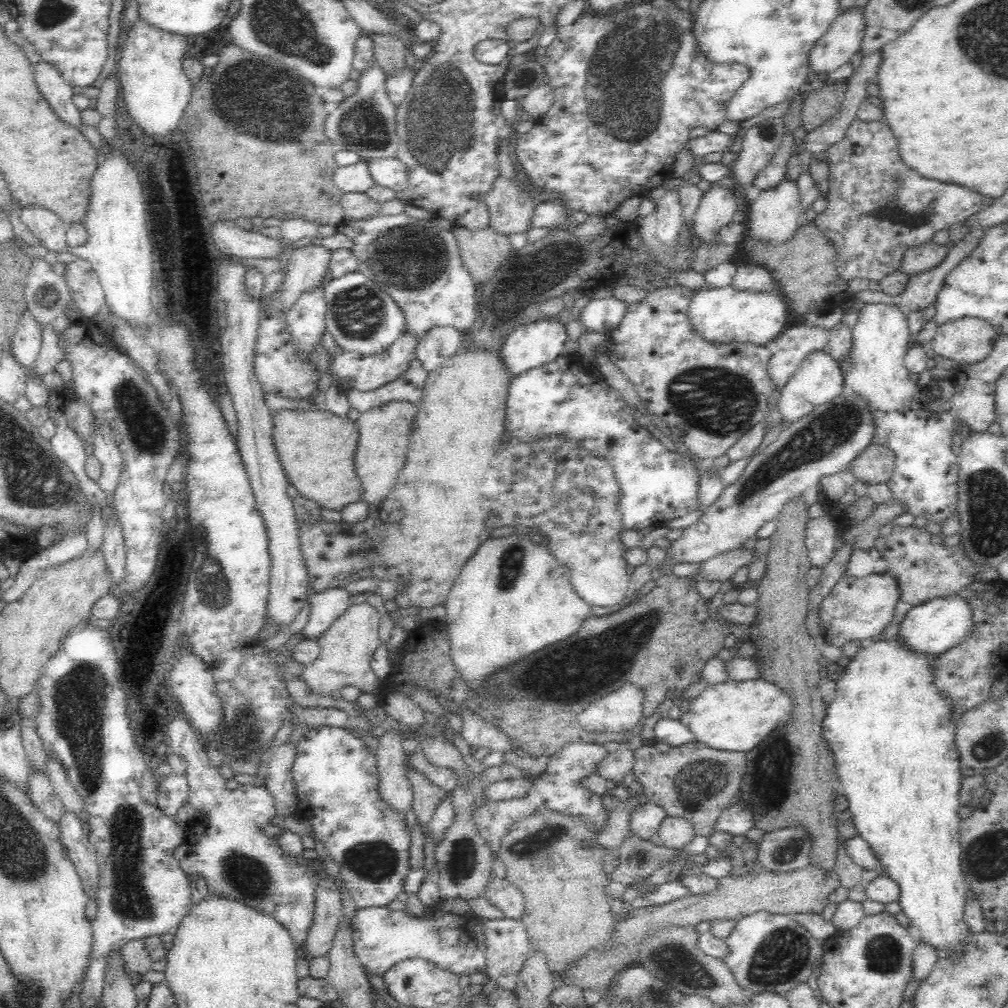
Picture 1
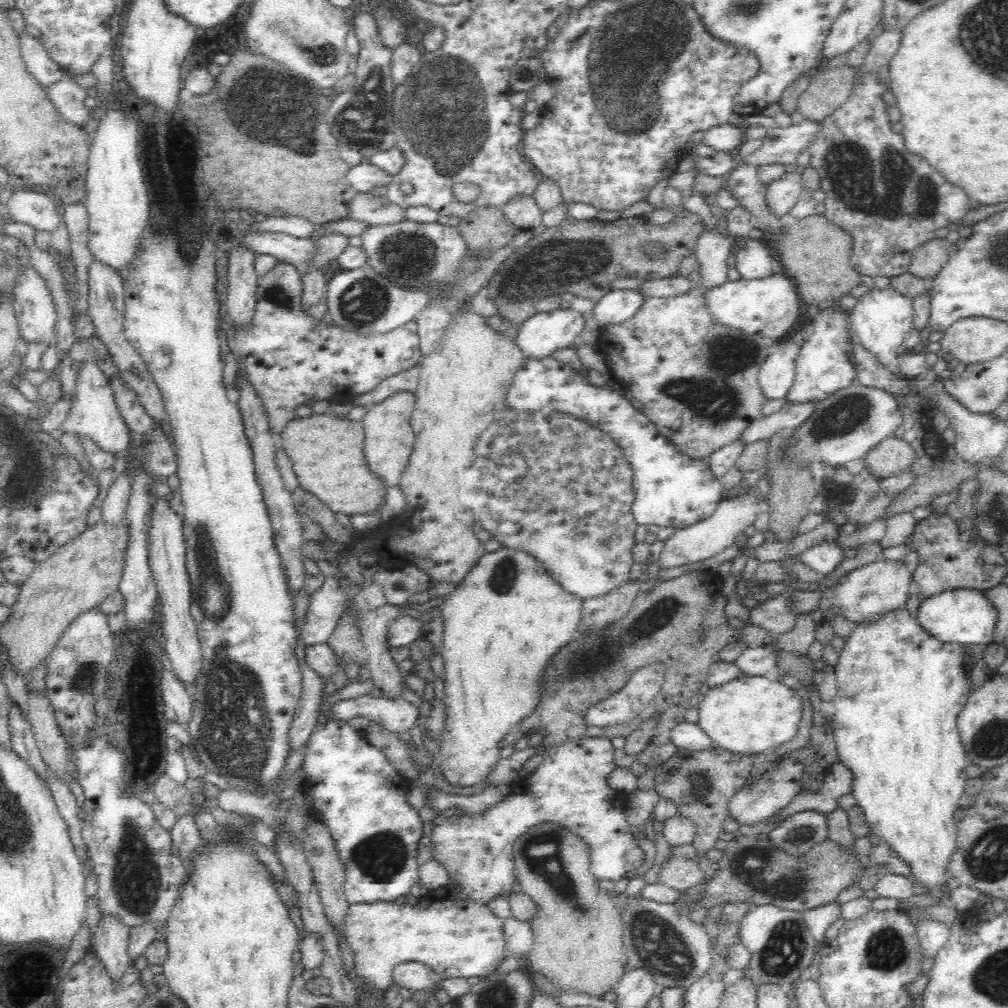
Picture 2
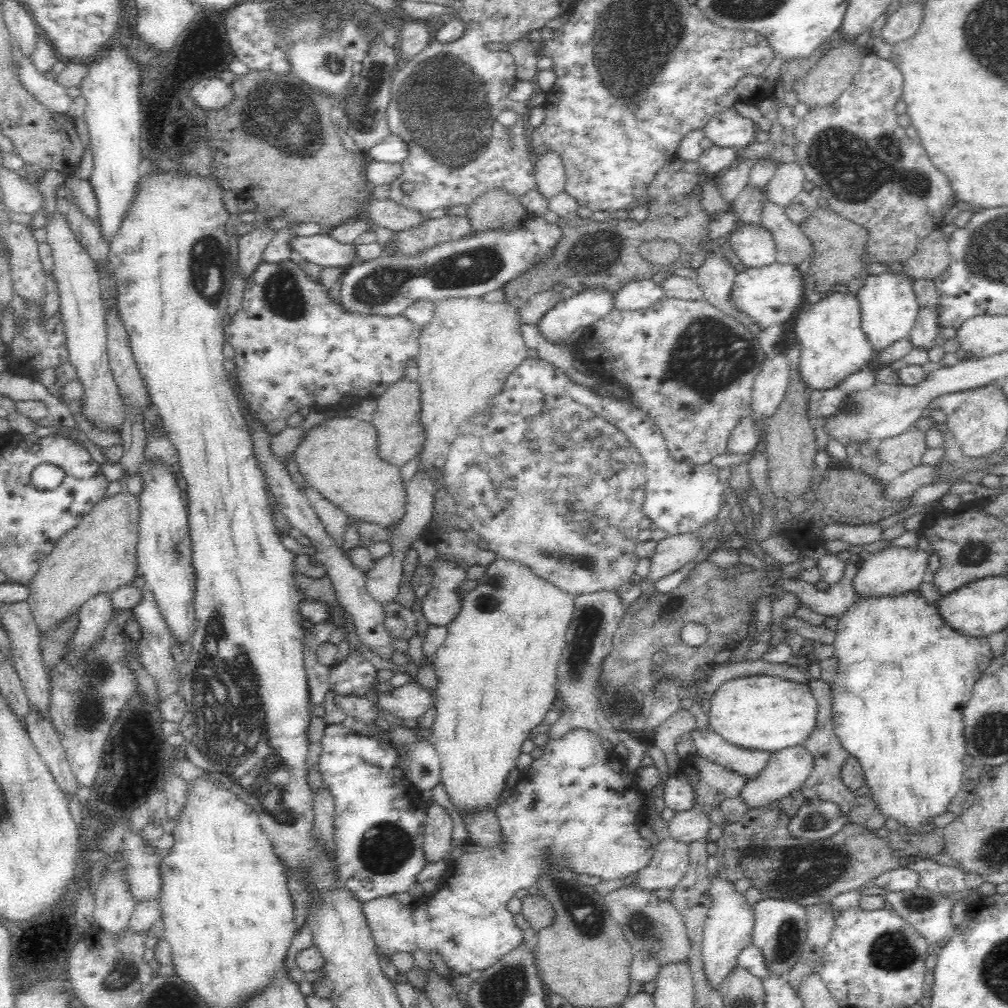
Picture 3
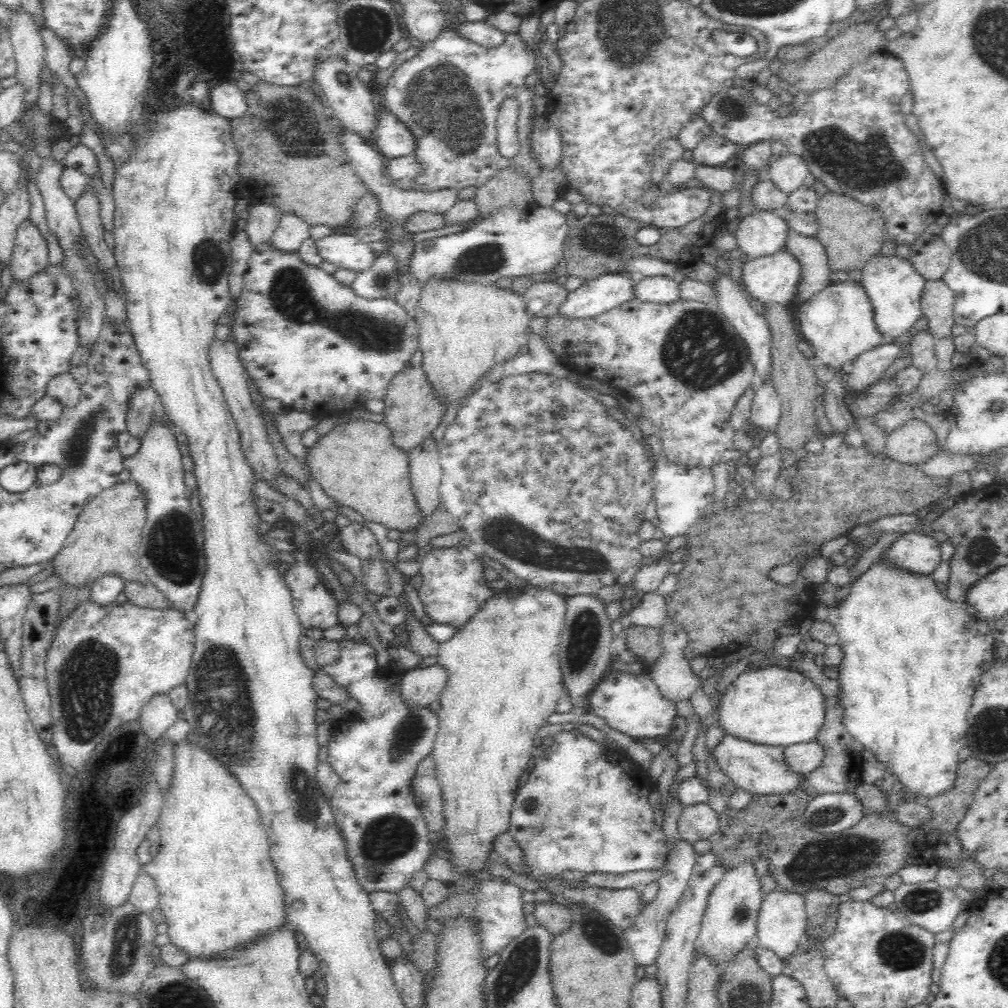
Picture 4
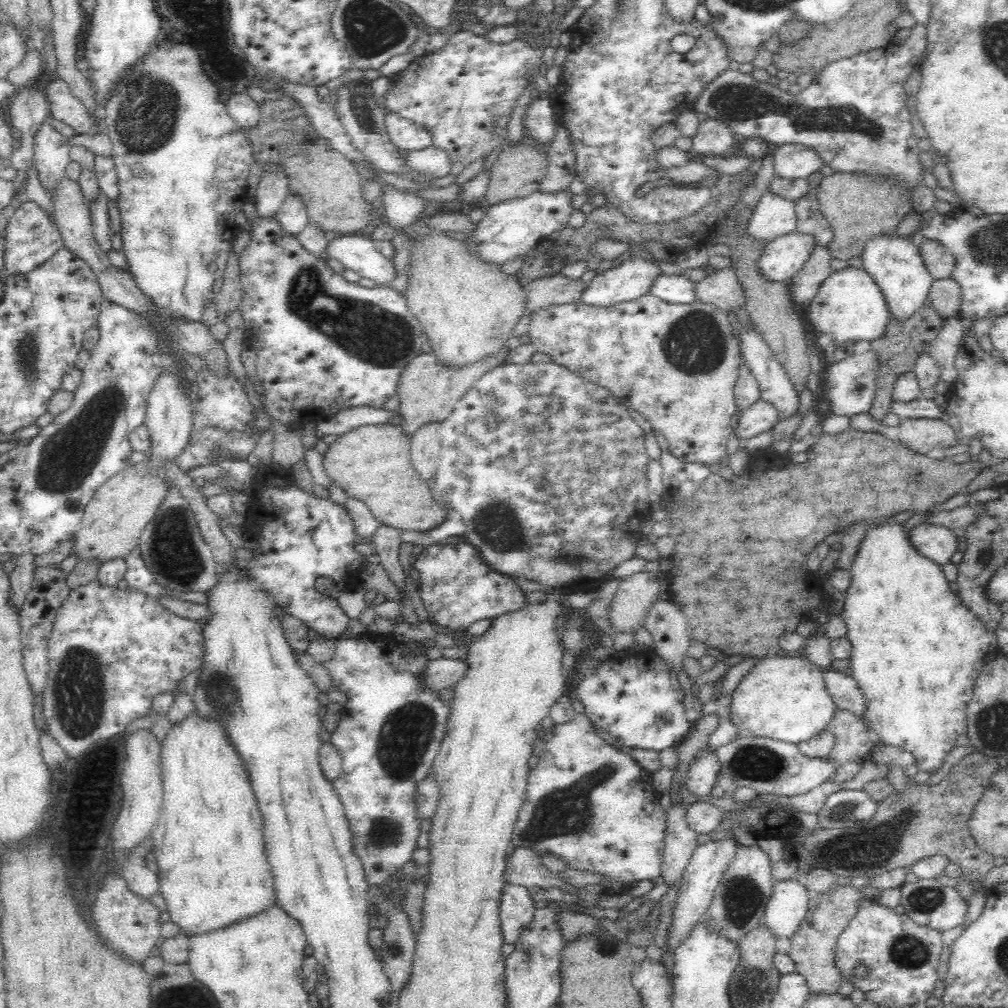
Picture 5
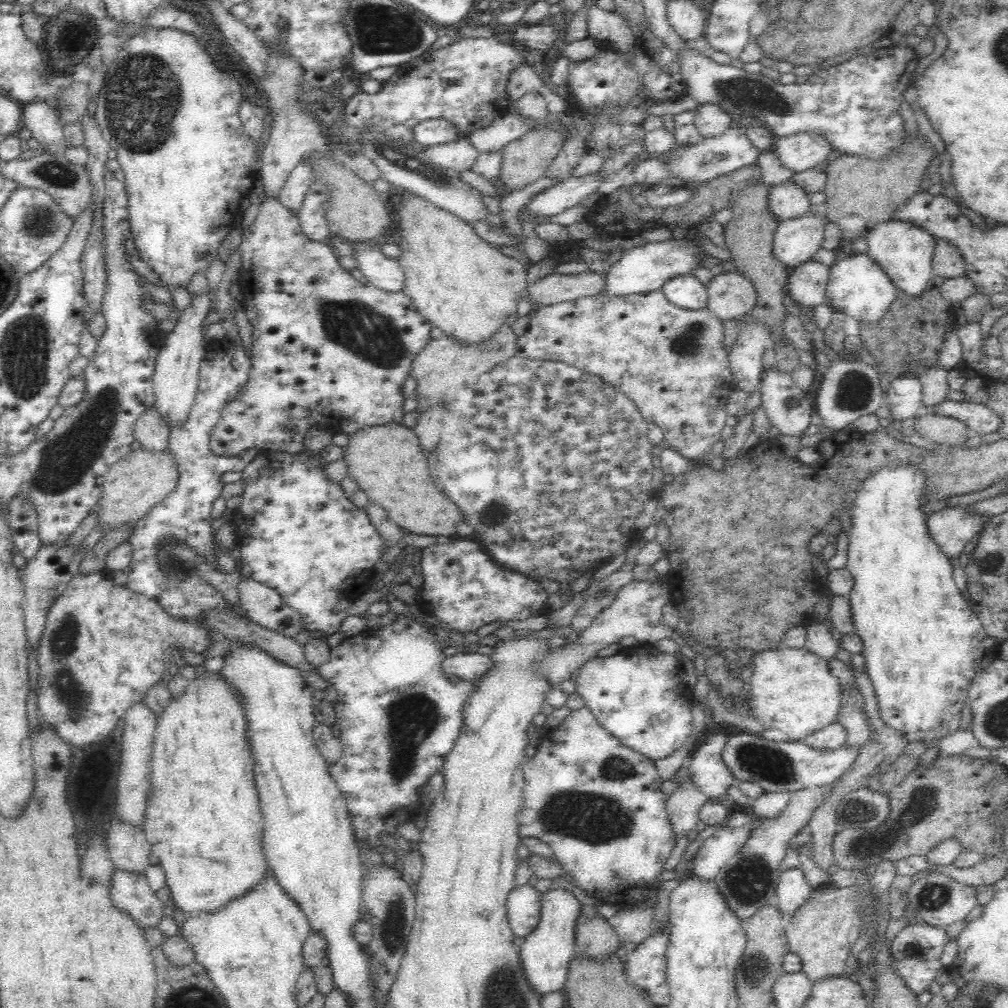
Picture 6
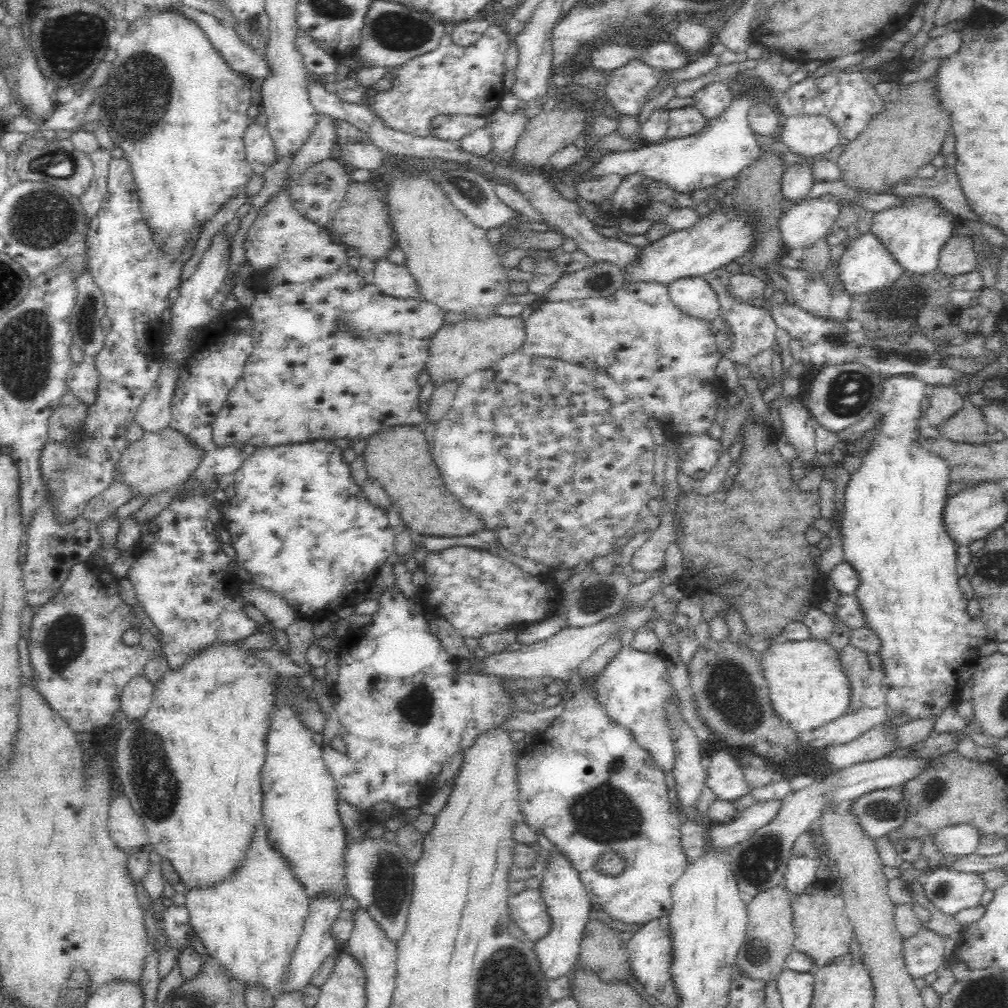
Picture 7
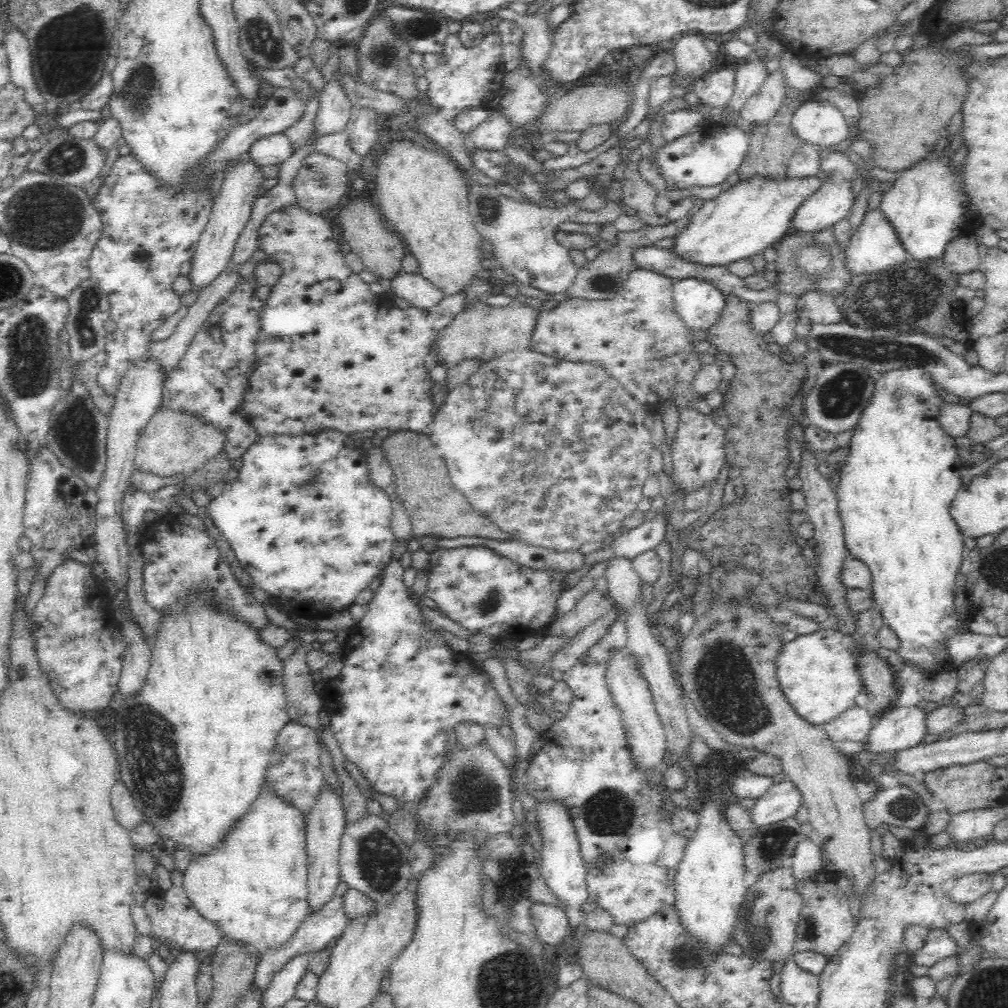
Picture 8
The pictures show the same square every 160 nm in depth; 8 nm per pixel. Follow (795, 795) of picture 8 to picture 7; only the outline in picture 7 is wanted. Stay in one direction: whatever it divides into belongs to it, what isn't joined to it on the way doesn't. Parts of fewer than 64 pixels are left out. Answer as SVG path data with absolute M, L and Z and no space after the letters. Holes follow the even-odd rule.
M784 799L754 801L750 806L738 807L738 816L728 823L713 824L712 830L708 832L707 843L714 845L732 845L750 838L759 828L772 822L780 808L784 804Z

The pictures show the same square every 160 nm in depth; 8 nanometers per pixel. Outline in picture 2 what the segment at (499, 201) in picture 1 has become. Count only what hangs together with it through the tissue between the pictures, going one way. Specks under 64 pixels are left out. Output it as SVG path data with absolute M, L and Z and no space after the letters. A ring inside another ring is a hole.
M516 195L514 198L510 198L502 209L504 209L506 217L521 230L531 230L535 227L540 228L543 212L533 195Z

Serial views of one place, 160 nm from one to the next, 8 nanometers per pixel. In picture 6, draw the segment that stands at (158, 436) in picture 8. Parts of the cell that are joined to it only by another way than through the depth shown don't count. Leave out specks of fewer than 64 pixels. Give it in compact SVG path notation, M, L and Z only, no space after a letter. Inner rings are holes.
M130 450L122 460L116 461L105 477L105 491L98 506L103 506L101 522L106 530L118 525L139 522L156 505L162 502L179 482L177 456L166 450Z

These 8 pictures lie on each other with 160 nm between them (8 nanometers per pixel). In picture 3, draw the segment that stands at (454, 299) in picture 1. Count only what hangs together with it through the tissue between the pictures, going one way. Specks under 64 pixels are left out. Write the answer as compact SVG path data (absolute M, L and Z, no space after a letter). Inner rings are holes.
M445 214L442 218L428 219L420 226L398 232L397 246L391 249L391 254L418 254L440 244L440 241L456 240L472 233L472 223L468 216Z

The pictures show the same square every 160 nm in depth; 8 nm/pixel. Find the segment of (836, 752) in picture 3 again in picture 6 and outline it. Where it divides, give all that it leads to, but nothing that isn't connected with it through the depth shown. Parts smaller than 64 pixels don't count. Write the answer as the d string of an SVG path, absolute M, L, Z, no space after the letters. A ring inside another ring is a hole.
M857 682L853 685L844 685L841 691L842 708L837 721L849 731L846 745L864 746L871 733L862 691Z

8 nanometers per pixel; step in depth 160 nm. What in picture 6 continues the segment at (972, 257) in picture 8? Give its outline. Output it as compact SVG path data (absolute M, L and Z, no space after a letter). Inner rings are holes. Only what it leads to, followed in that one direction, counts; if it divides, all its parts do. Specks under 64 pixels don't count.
M937 239L932 266L935 275L947 278L966 276L966 257L946 239Z

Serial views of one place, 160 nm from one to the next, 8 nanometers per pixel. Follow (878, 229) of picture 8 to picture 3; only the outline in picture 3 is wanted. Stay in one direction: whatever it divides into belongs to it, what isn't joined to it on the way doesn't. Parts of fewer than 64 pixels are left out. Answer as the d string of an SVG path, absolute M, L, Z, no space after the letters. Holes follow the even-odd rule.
M833 290L815 303L804 304L796 314L794 334L801 346L797 366L812 390L839 386L846 376L864 367L875 352L862 329L862 305L851 292L844 294Z

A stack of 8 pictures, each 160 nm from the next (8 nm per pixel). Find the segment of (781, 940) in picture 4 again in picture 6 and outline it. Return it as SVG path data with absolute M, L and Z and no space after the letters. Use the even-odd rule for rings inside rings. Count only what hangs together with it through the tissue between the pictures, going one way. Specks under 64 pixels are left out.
M788 868L781 872L778 882L778 900L776 905L780 907L782 914L790 916L797 908L805 902L810 894L812 887L808 884L804 872L797 868Z

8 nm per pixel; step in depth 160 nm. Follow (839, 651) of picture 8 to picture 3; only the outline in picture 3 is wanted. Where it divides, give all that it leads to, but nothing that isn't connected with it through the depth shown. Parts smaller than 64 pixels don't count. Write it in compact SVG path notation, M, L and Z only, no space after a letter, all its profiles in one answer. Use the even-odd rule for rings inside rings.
M772 675L739 676L724 681L706 707L711 731L730 744L765 751L804 744L817 726L818 703L809 683Z

